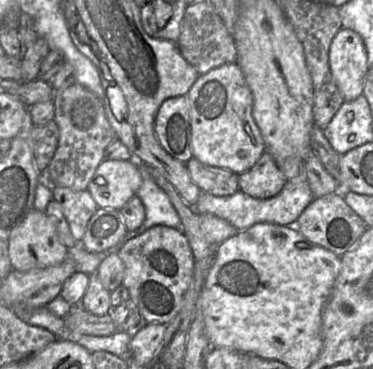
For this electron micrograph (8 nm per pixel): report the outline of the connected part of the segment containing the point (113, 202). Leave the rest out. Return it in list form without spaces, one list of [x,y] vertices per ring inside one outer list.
[[[134,159],[101,162],[87,188],[99,208],[119,211],[136,196],[143,182],[138,164]]]

